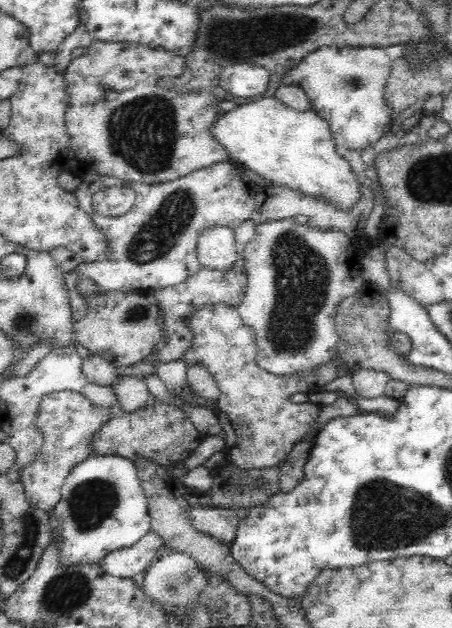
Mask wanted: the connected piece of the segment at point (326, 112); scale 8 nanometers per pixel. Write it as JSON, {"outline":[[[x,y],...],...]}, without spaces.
{"outline":[[[335,45],[322,46],[318,48],[315,52],[309,53],[301,62],[295,64],[292,68],[289,68],[288,72],[285,72],[281,78],[283,78],[283,82],[279,82],[280,84],[284,84],[287,86],[297,86],[297,88],[301,88],[303,92],[305,92],[309,102],[311,103],[311,108],[313,111],[317,112],[317,114],[321,115],[323,120],[329,123],[329,132],[331,132],[331,138],[335,141],[335,150],[337,155],[340,157],[343,156],[343,152],[349,149],[371,149],[379,142],[379,139],[388,133],[387,128],[391,120],[389,120],[389,108],[388,105],[384,102],[384,86],[388,80],[388,76],[390,75],[390,70],[392,67],[391,61],[389,61],[389,57],[385,53],[384,48],[377,48],[373,46],[345,46],[345,47],[336,47]]]}

